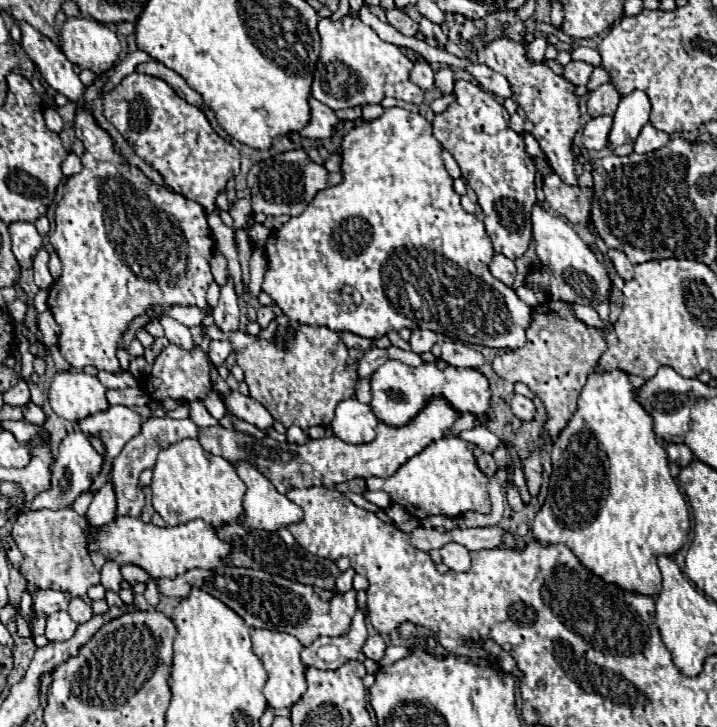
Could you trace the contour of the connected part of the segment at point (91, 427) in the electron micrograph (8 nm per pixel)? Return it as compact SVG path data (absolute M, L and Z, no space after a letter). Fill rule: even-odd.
M110 406L106 412L88 416L76 426L82 432L98 436L108 450L108 460L114 460L126 442L140 434L142 418L128 406Z

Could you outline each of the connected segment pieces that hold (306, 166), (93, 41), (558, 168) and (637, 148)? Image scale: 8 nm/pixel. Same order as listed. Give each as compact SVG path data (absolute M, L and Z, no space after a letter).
M290 150L284 154L276 154L264 162L252 166L248 174L248 186L252 190L252 212L264 212L266 216L298 216L306 206L314 200L314 196L328 188L328 170L322 164L316 164L308 158L304 150Z
M70 18L62 26L60 48L72 64L88 68L94 74L114 68L120 54L116 34L92 18Z
M504 36L488 42L486 46L478 48L478 62L490 66L492 70L506 76L512 88L512 100L522 106L526 118L534 124L532 136L538 140L540 148L546 152L550 166L554 172L564 176L566 184L576 184L578 178L570 178L574 174L574 154L572 154L572 140L580 128L580 108L578 96L574 94L574 84L566 82L564 76L554 74L546 62L530 62L526 42L514 42Z
M646 124L640 132L640 136L634 142L634 152L646 154L646 152L652 152L652 150L658 150L664 144L668 144L668 140L670 140L670 136L666 132L660 132L652 124Z

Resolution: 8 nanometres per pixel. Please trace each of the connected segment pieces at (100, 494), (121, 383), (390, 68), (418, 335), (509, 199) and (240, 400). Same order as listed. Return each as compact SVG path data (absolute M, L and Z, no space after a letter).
M104 484L92 498L90 508L86 512L86 518L94 526L108 524L116 518L116 496L110 484Z
M98 372L98 380L106 386L106 388L128 388L128 386L136 386L136 378L130 372L124 374L110 374L110 372Z
M344 16L342 20L322 18L318 22L322 38L322 50L314 72L312 96L332 110L344 110L366 104L380 104L382 98L392 96L404 102L422 104L424 92L410 82L410 70L414 62L408 60L402 50L378 38L378 34L356 16Z
M412 330L412 338L410 338L412 352L416 352L416 354L430 352L430 348L436 342L438 342L438 334L434 334L432 330Z
M456 80L456 100L446 112L434 118L436 140L454 156L462 176L478 196L478 204L484 210L484 226L498 254L510 260L518 260L530 246L532 222L530 212L536 204L534 192L534 160L524 150L520 134L510 130L508 112L478 84Z
M238 390L230 392L230 396L226 398L226 406L232 410L232 414L236 414L238 418L258 426L260 430L274 424L274 418L270 416L270 412L258 400L250 398L250 396L244 396Z

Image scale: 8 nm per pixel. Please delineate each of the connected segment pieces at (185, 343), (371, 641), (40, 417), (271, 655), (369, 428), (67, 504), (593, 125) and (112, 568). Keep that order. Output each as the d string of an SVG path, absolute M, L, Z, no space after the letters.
M164 316L164 318L160 320L160 324L162 324L162 328L164 328L164 332L166 332L166 338L168 338L170 344L182 346L182 350L194 350L196 344L194 344L194 340L192 340L190 330L188 330L184 324L180 324L180 322L176 322L176 320L168 318L168 316Z
M380 634L370 636L370 638L366 640L364 648L362 648L362 652L366 654L366 658L370 658L370 660L374 660L374 662L378 662L378 660L384 656L384 650L386 650L386 642L384 642L384 638L382 638Z
M30 402L30 404L28 404L28 412L26 412L24 420L26 420L26 422L30 422L30 424L36 424L36 426L42 426L42 424L44 424L44 420L46 420L46 416L44 416L42 408L38 408L34 402Z
M254 628L252 630L252 650L262 660L264 668L268 672L268 680L262 690L268 700L268 706L272 706L274 710L280 710L280 708L290 708L294 702L298 702L302 698L302 694L306 692L304 666L300 662L302 644L292 634L274 632L274 630L266 630L266 628Z
M348 398L336 406L336 416L330 426L332 432L344 442L364 444L374 440L378 418L368 404L360 404L356 398Z
M82 432L68 434L60 442L60 452L58 452L58 456L54 458L54 464L52 464L52 484L50 484L50 490L44 490L42 494L38 494L38 498L34 498L34 502L28 508L30 510L72 508L74 500L82 492L90 492L92 490L90 484L100 474L100 470L102 470L102 456L92 448L88 436L82 434Z
M612 116L592 118L582 134L582 142L588 150L602 150L608 146L608 134L612 128Z
M106 562L104 564L104 570L102 570L102 586L106 590L120 592L120 588L122 588L122 574L120 574L120 566L116 562Z

